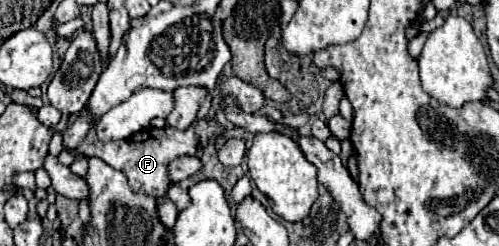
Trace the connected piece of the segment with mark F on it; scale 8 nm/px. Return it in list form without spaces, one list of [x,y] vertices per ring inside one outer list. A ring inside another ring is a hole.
[[[201,119],[199,123],[193,123],[187,131],[177,131],[173,127],[155,129],[147,127],[145,131],[139,131],[137,135],[117,141],[117,143],[101,143],[93,129],[89,129],[85,141],[81,143],[79,151],[87,157],[99,157],[105,163],[109,163],[113,169],[119,169],[129,179],[129,185],[135,193],[151,195],[151,197],[163,197],[169,189],[169,163],[181,155],[195,155],[199,141],[201,147],[207,147],[211,137],[217,137],[223,133],[223,127],[211,119]]]

